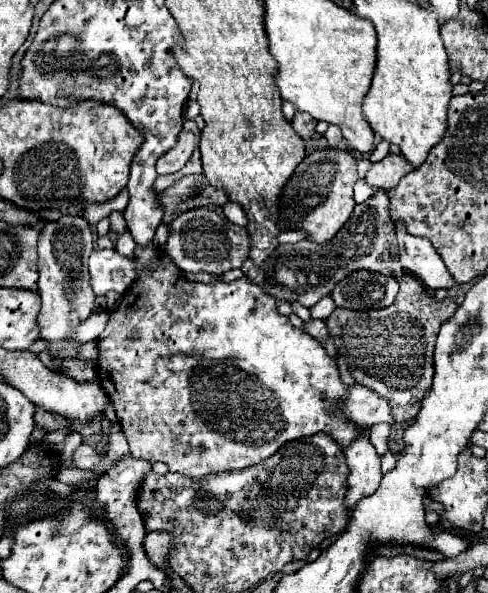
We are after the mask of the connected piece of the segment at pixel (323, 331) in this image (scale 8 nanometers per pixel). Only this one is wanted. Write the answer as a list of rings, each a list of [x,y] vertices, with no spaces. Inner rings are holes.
[[[311,318],[309,322],[303,322],[303,330],[305,330],[307,334],[313,334],[313,338],[317,338],[317,340],[327,348],[327,354],[329,354],[329,356],[333,356],[333,358],[337,356],[335,346],[333,346],[333,342],[331,342],[331,338],[329,338],[329,332],[327,332],[327,326],[325,326],[323,320]]]

